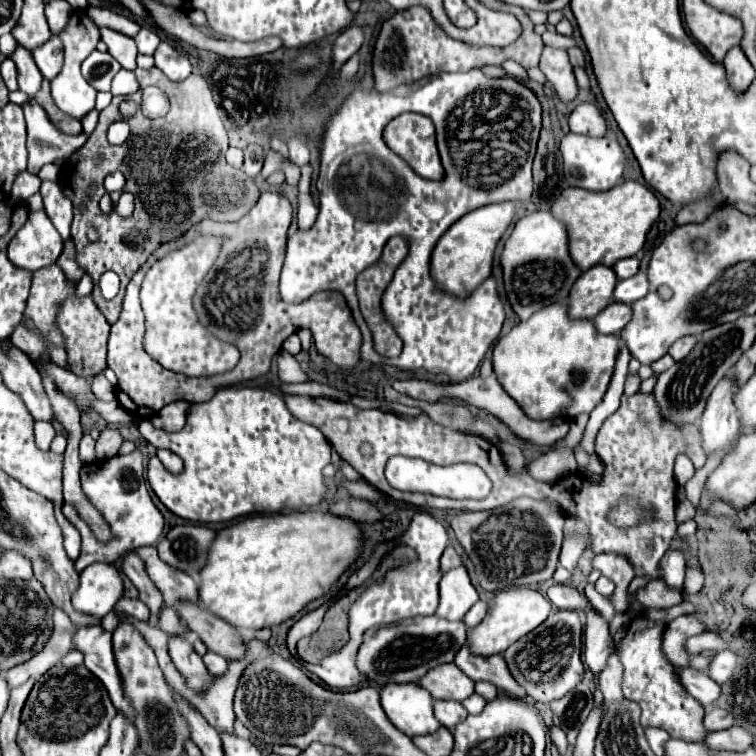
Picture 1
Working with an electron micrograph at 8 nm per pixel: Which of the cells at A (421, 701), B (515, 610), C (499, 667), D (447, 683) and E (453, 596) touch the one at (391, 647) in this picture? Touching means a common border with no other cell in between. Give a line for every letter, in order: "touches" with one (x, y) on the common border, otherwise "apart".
A: touches (397, 683)
B: touches (477, 625)
C: touches (457, 652)
D: touches (433, 668)
E: touches (455, 620)

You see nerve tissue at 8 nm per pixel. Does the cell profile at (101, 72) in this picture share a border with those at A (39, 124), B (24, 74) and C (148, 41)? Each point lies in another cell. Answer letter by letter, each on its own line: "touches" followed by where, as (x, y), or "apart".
A: apart
B: apart
C: apart

